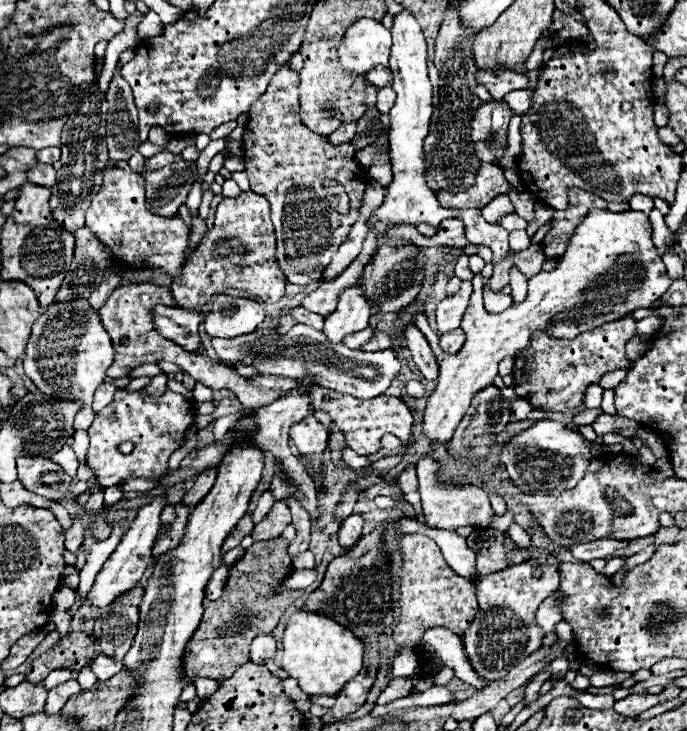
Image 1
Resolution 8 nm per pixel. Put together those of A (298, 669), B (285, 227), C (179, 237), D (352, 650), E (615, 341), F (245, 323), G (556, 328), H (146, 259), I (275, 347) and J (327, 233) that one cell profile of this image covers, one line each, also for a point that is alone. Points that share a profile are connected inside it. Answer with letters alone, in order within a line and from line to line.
A D
B J
C H
E
F
G
I

